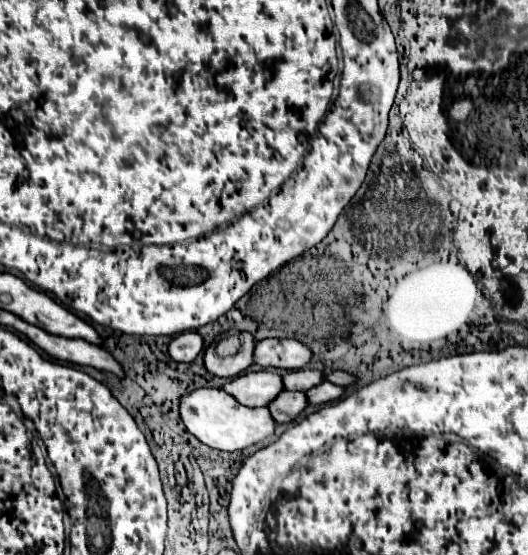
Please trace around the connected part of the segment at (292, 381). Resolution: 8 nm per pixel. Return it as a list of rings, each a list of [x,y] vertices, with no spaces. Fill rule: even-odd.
[[[300,369],[300,371],[294,371],[294,373],[288,373],[284,375],[284,383],[286,383],[286,389],[290,391],[308,391],[310,387],[316,387],[318,383],[324,381],[324,371],[312,371],[312,369]]]

